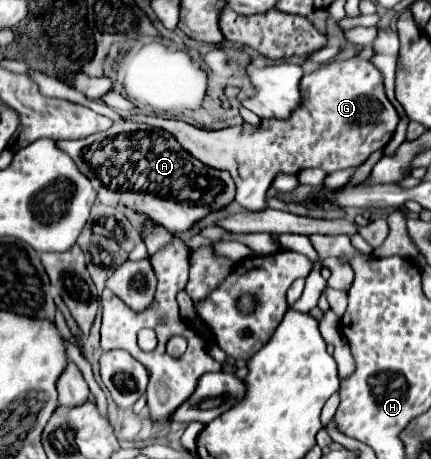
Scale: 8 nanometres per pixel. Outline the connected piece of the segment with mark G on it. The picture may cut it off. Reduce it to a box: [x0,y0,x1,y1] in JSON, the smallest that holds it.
[138,57,400,211]

